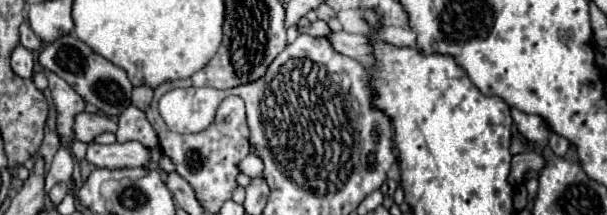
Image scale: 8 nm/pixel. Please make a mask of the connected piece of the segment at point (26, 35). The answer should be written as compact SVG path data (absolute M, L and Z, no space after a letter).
M27 20L21 24L19 32L21 32L21 44L23 44L27 50L37 52L37 50L41 48L41 40L35 36L35 32L31 30L31 26L29 26L29 22L27 22Z

